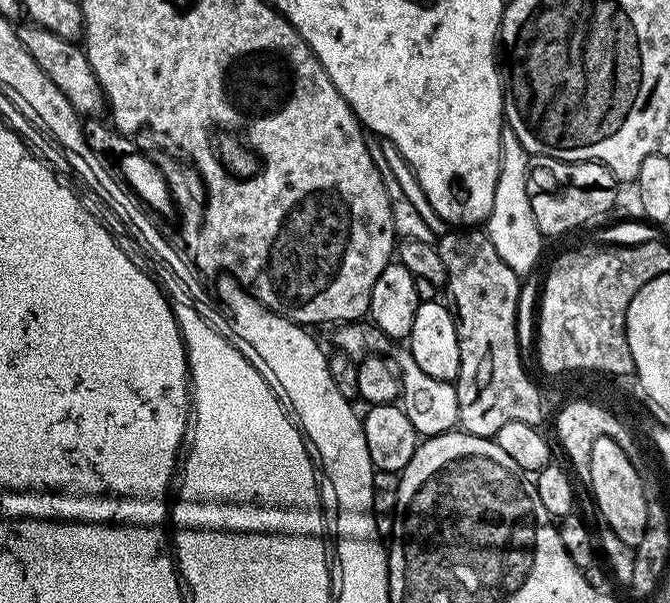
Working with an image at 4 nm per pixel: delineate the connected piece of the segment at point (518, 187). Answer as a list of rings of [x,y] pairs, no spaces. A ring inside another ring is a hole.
[[[505,127],[500,133],[500,173],[498,174],[498,186],[494,190],[494,210],[486,221],[486,231],[490,242],[494,242],[494,250],[498,250],[498,258],[510,266],[517,274],[525,274],[540,260],[540,251],[546,244],[545,237],[538,230],[538,222],[534,222],[534,210],[530,210],[530,194],[528,193],[528,165],[530,153],[518,142],[514,130]]]

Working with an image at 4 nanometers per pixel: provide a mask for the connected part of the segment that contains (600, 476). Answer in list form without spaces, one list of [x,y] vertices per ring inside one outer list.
[[[602,436],[597,439],[590,453],[586,480],[592,483],[592,496],[596,499],[596,508],[604,519],[603,523],[633,550],[642,542],[647,528],[648,496],[644,492],[646,480],[640,475],[641,469],[632,465],[632,460],[622,446],[610,437]]]

